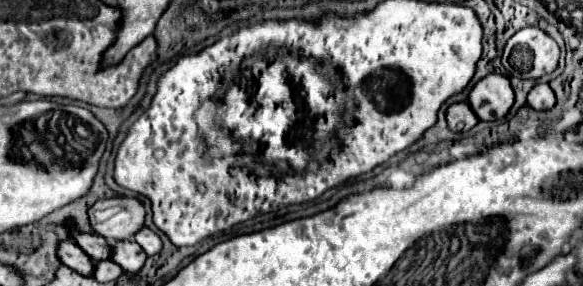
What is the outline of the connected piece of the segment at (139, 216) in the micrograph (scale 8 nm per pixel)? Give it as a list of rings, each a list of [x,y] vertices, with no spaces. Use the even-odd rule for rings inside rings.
[[[135,197],[103,199],[103,201],[97,201],[91,207],[89,219],[91,219],[91,227],[95,229],[95,233],[105,237],[109,243],[111,241],[123,241],[123,239],[133,239],[133,235],[139,229],[143,229],[143,225],[145,225],[145,207]],[[111,205],[119,205],[123,209],[119,213],[115,213],[113,217],[109,217],[107,221],[99,223],[95,219],[95,207],[111,207]]]

